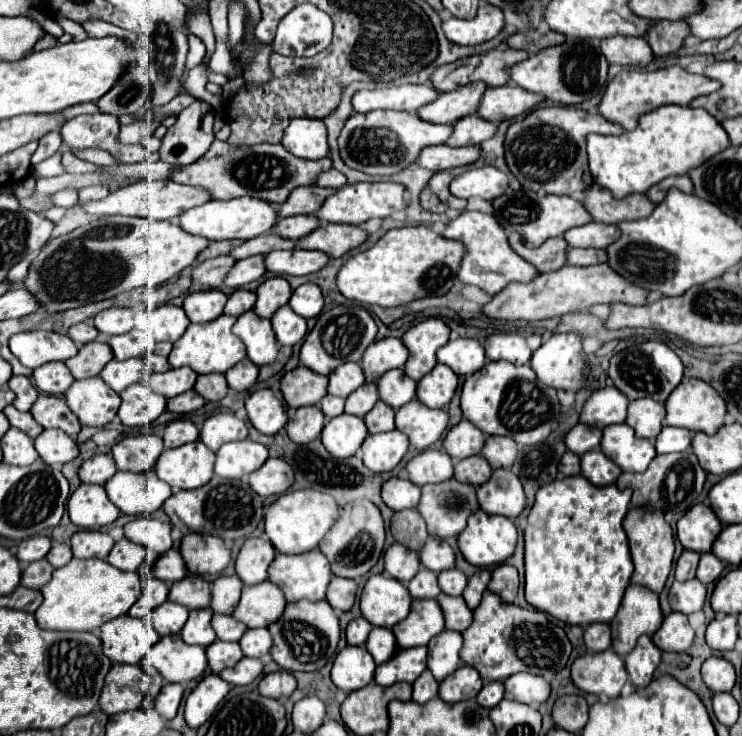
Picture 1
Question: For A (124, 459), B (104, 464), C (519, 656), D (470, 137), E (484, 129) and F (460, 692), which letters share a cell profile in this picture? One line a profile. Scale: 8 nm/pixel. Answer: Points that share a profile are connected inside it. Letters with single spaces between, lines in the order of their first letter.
A
B
C
D E
F

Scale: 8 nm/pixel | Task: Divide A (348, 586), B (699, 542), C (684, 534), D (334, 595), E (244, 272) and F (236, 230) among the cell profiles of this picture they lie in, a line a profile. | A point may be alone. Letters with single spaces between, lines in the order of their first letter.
A D
B C
E
F

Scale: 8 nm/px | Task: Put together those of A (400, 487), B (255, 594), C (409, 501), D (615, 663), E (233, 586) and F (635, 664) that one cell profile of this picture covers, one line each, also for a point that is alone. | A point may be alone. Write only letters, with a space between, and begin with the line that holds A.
A C
B
D
E
F

